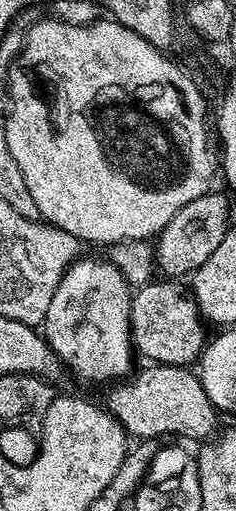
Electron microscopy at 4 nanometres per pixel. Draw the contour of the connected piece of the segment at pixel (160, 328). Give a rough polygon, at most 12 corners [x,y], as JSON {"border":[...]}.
{"border":[[150,281],[133,299],[150,363],[192,367],[207,345],[184,281]]}

